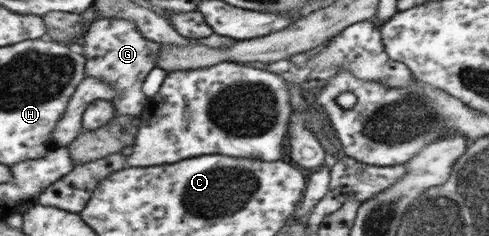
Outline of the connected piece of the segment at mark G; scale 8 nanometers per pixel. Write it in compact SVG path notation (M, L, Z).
M96 18L82 42L84 58L87 59L87 77L96 77L114 85L118 94L112 98L116 114L140 116L146 108L148 97L142 91L142 83L152 68L156 66L156 57L161 44L144 38L136 26L128 20Z

